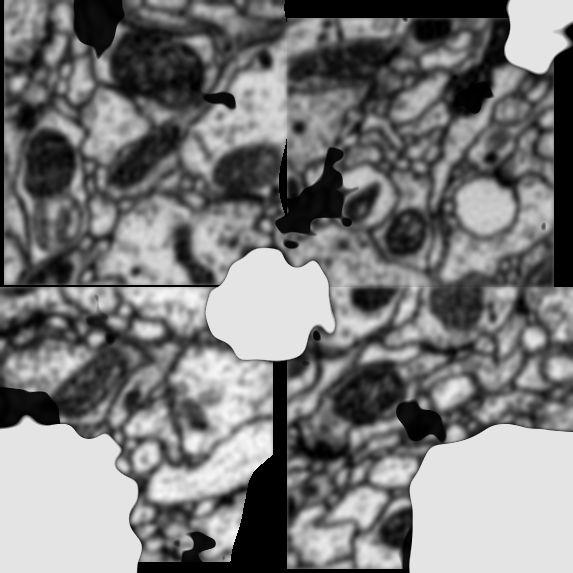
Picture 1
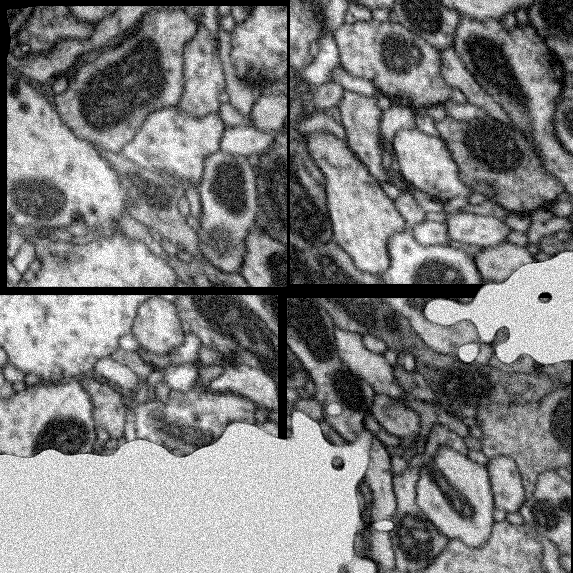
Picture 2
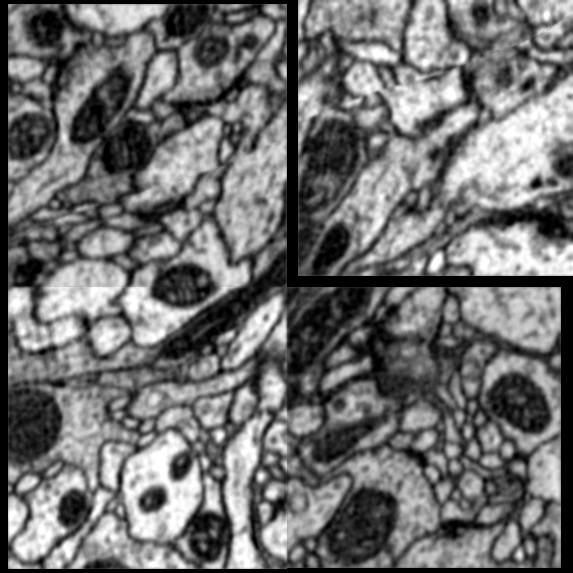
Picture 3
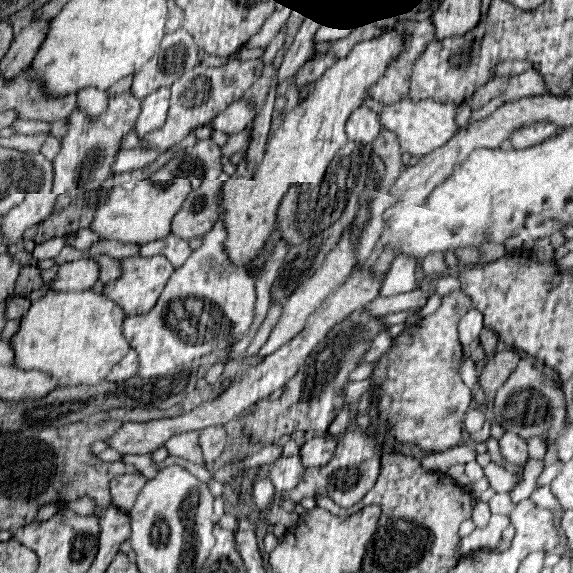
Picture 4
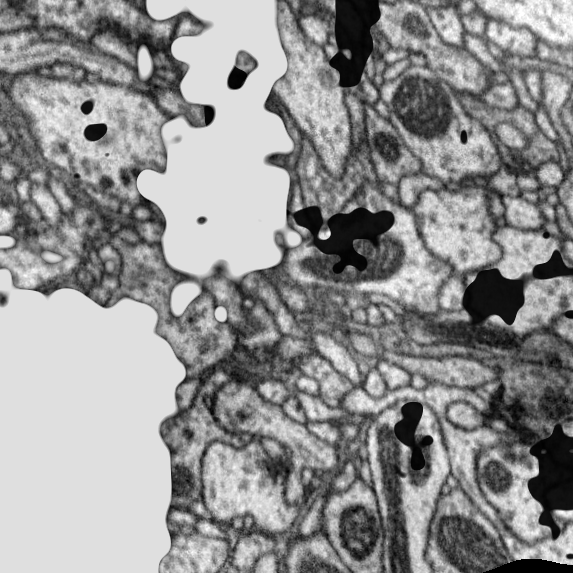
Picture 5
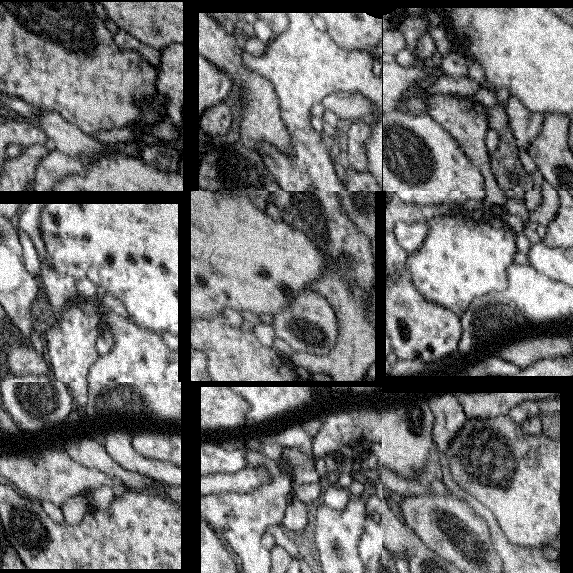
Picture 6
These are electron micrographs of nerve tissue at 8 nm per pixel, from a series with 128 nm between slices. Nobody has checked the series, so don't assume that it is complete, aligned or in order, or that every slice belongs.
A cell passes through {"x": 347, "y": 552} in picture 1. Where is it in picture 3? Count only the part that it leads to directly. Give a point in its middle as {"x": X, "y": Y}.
{"x": 15, "y": 304}

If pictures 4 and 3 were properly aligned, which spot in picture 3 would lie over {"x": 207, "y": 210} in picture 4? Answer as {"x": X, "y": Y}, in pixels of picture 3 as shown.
{"x": 215, "y": 182}

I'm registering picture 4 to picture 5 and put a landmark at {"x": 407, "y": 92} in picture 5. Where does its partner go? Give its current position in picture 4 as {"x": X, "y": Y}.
{"x": 201, "y": 157}

